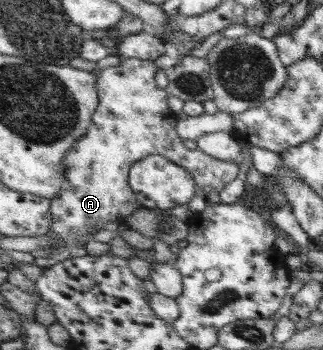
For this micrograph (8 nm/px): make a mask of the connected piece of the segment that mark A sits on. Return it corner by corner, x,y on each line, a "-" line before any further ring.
121,57
121,64
118,67
109,67
99,71
99,95
101,105
94,115
93,127
89,133
68,154
68,180
70,187
62,191
60,195
51,201
52,212
55,222
52,223
52,231
48,234
54,236
56,245
50,245
47,249
54,249
48,258
35,258
36,265
42,269
55,266
57,263
70,258
79,258
88,255
87,243
92,240
90,236
104,229
104,224
127,219
134,215
140,207
144,207
144,201
138,200
138,195
131,185
131,171
136,163
146,159
148,156
158,154
182,165
192,173
198,182
200,193
203,195
210,191
224,191
228,183
232,183
240,175
240,161
224,161
216,156
208,155
199,148
195,151
184,145
184,139
179,135
179,116
170,109
168,97
170,93
160,89
156,75
160,67
154,60
143,60
140,58

